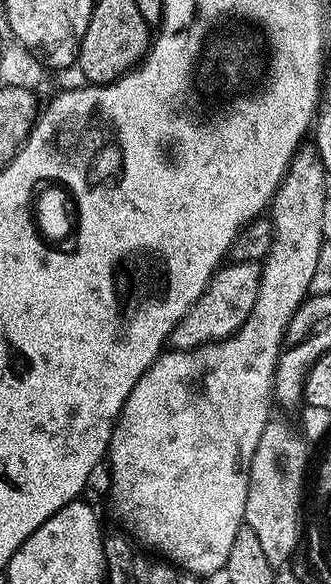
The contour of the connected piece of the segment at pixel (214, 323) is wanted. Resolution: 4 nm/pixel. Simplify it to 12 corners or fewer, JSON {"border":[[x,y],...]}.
{"border":[[259,262],[221,266],[174,325],[189,351],[233,335],[258,301]]}

